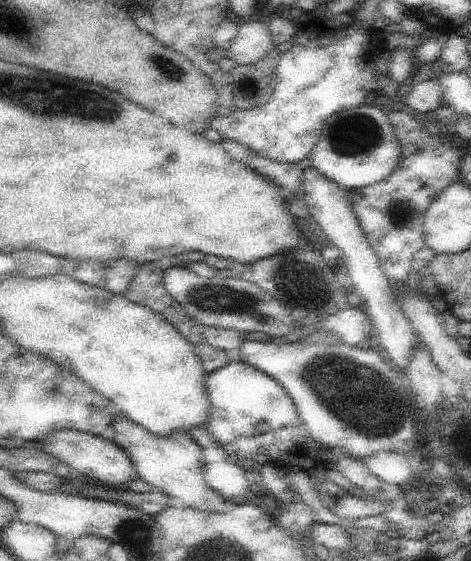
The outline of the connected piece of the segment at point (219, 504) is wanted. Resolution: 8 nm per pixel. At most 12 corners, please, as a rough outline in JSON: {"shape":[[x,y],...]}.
{"shape":[[116,418],[112,442],[180,506],[220,514],[190,434],[160,438]]}

